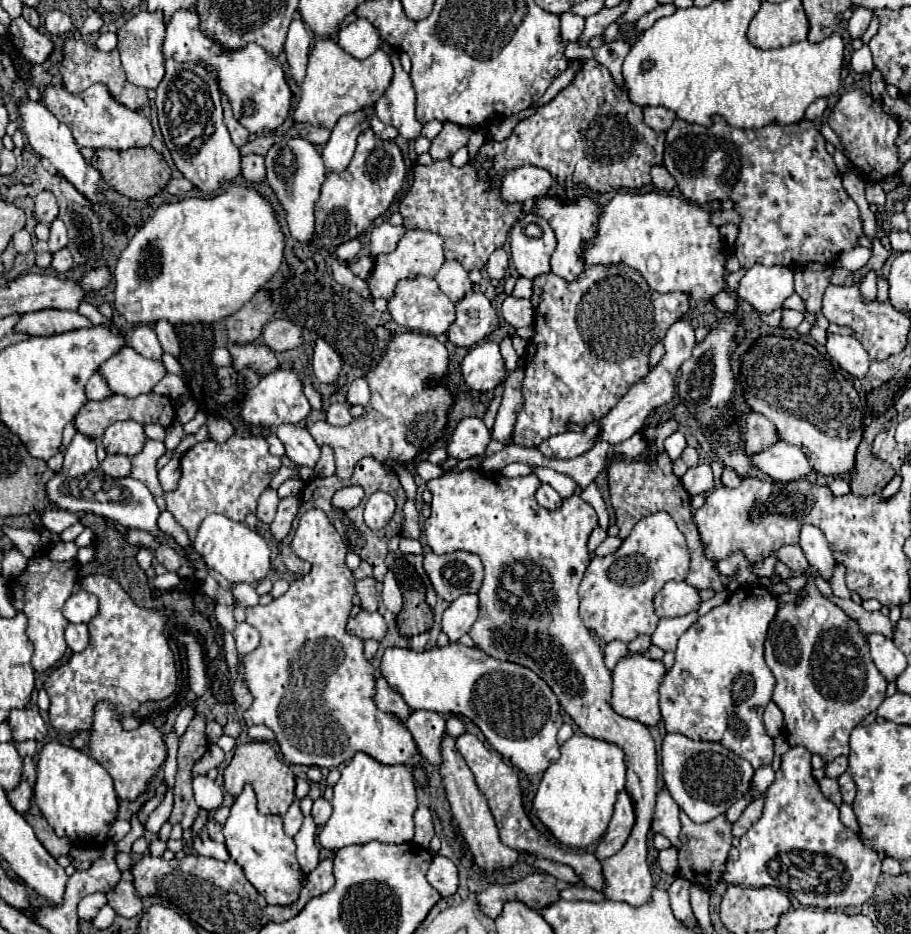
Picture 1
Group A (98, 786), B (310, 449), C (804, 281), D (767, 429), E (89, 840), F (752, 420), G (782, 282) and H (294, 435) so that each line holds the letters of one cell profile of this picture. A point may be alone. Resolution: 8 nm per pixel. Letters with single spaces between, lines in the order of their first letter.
A E
B H
C
D F
G

